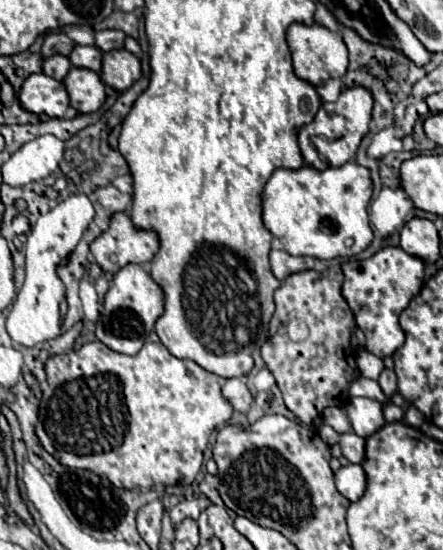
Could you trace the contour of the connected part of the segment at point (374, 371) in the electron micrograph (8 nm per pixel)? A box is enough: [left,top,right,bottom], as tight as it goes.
[357,350,383,378]

